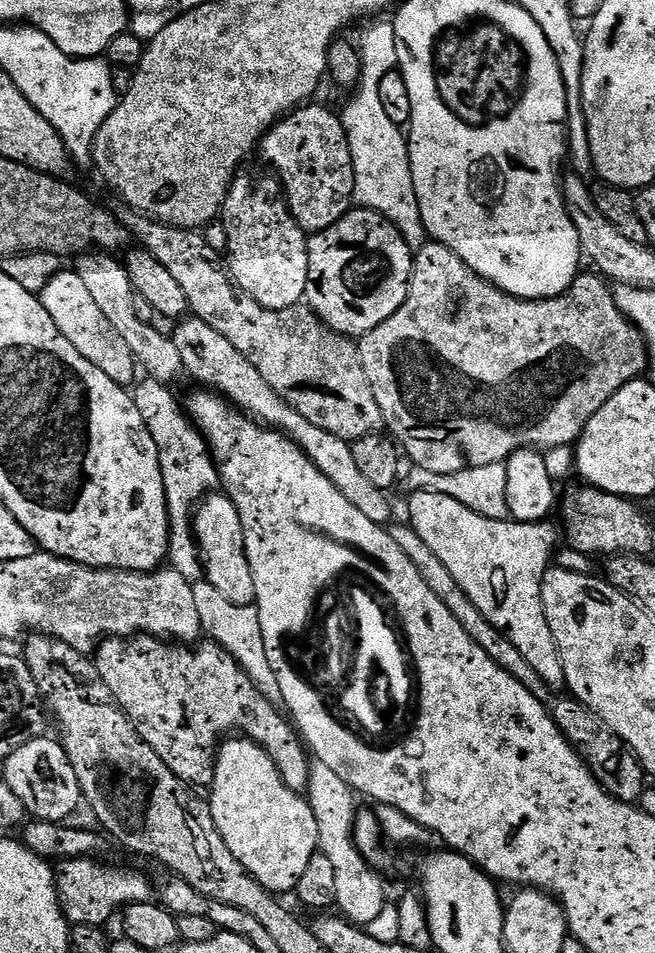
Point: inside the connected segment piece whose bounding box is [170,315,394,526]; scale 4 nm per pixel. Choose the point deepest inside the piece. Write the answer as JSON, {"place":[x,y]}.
{"place":[212,360]}

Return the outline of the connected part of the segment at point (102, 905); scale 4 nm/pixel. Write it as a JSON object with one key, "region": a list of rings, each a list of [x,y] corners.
{"region":[[[96,858],[62,860],[55,865],[56,893],[60,899],[60,909],[69,925],[107,925],[112,915],[119,913],[128,904],[146,904],[153,899],[154,884],[140,872],[132,868],[115,868],[112,864],[99,864]]]}

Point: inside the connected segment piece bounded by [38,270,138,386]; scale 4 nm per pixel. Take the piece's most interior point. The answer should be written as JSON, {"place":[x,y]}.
{"place":[67,300]}

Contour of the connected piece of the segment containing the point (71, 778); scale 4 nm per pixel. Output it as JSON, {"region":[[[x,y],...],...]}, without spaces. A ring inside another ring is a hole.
{"region":[[[56,738],[48,739],[31,740],[26,742],[26,746],[18,746],[18,750],[14,750],[14,754],[10,754],[10,758],[3,761],[4,776],[2,776],[2,783],[10,786],[10,790],[14,790],[14,794],[18,794],[24,811],[29,817],[37,820],[64,822],[72,818],[68,816],[74,815],[76,807],[82,804],[80,783],[78,782],[78,774],[74,774],[74,766],[70,766],[70,758],[66,754],[63,743]]]}

